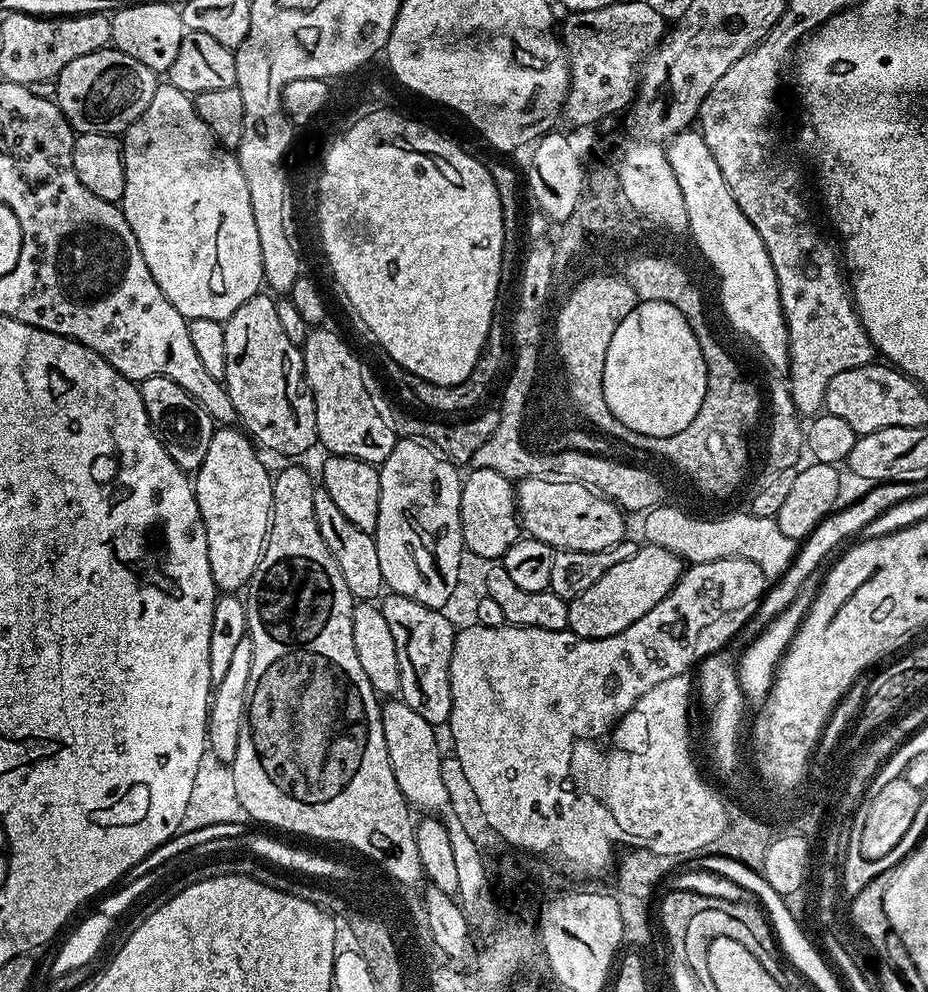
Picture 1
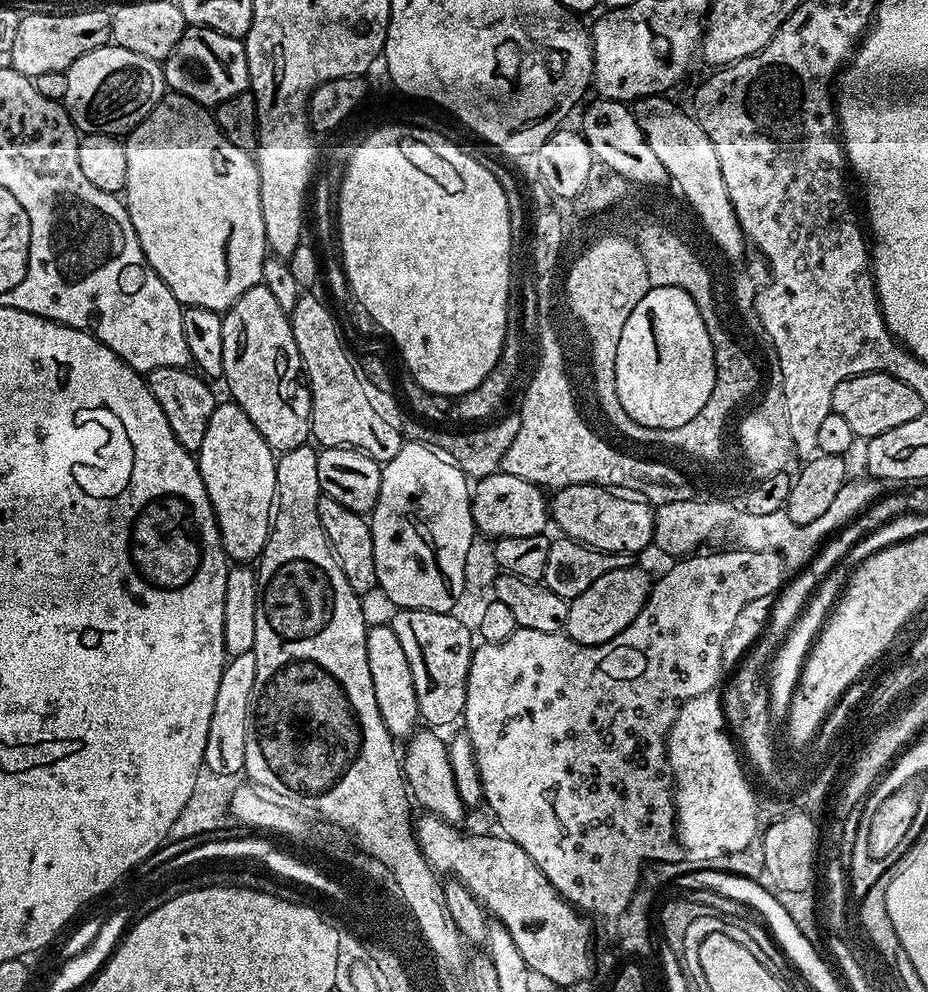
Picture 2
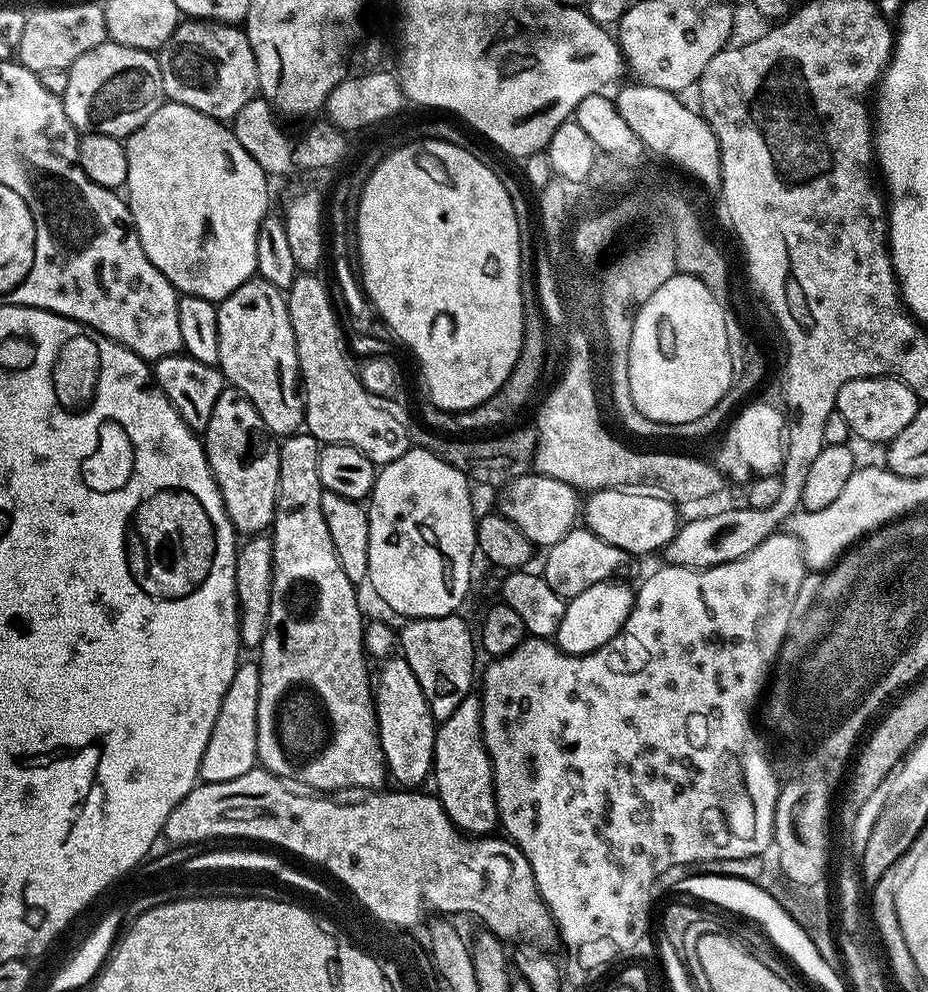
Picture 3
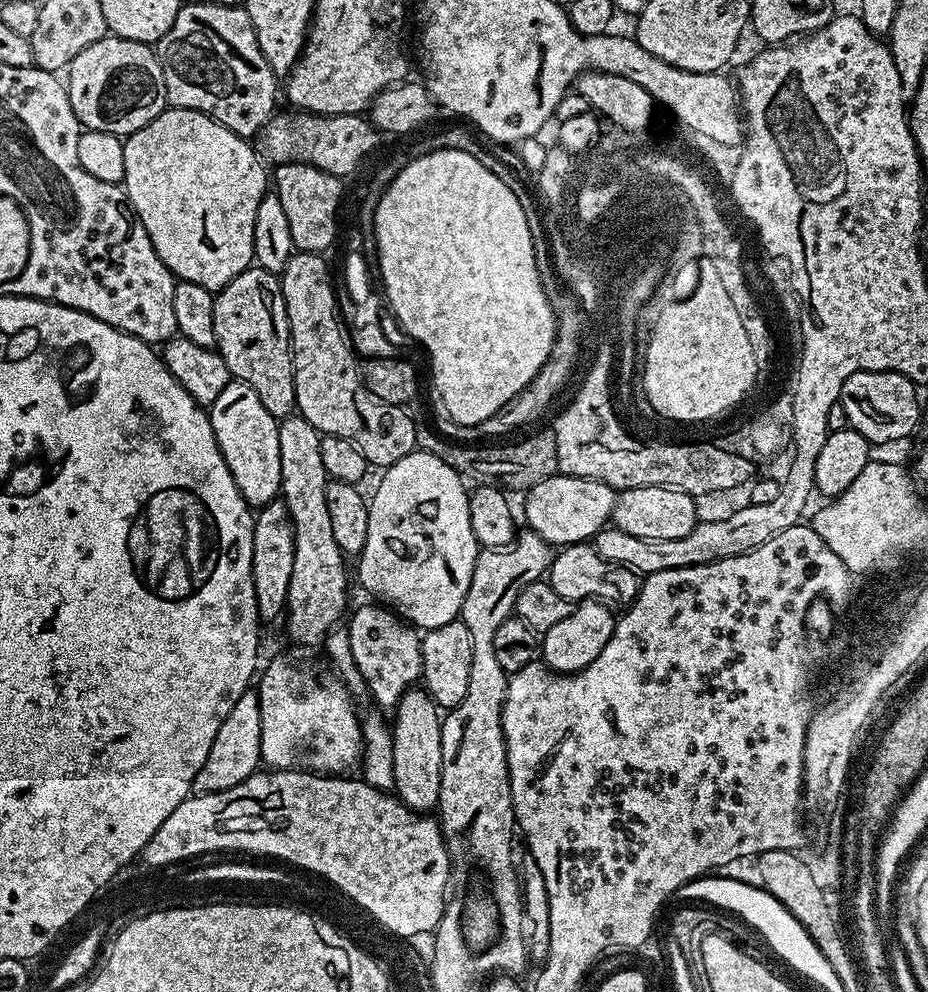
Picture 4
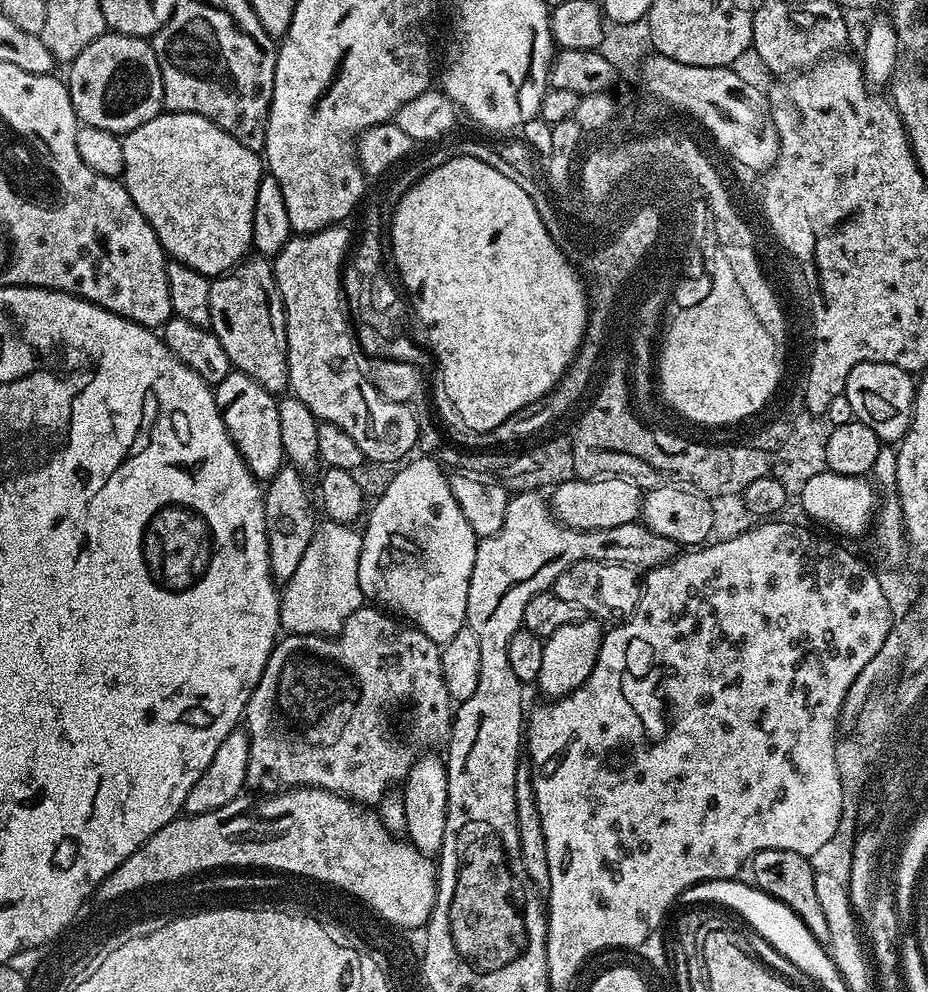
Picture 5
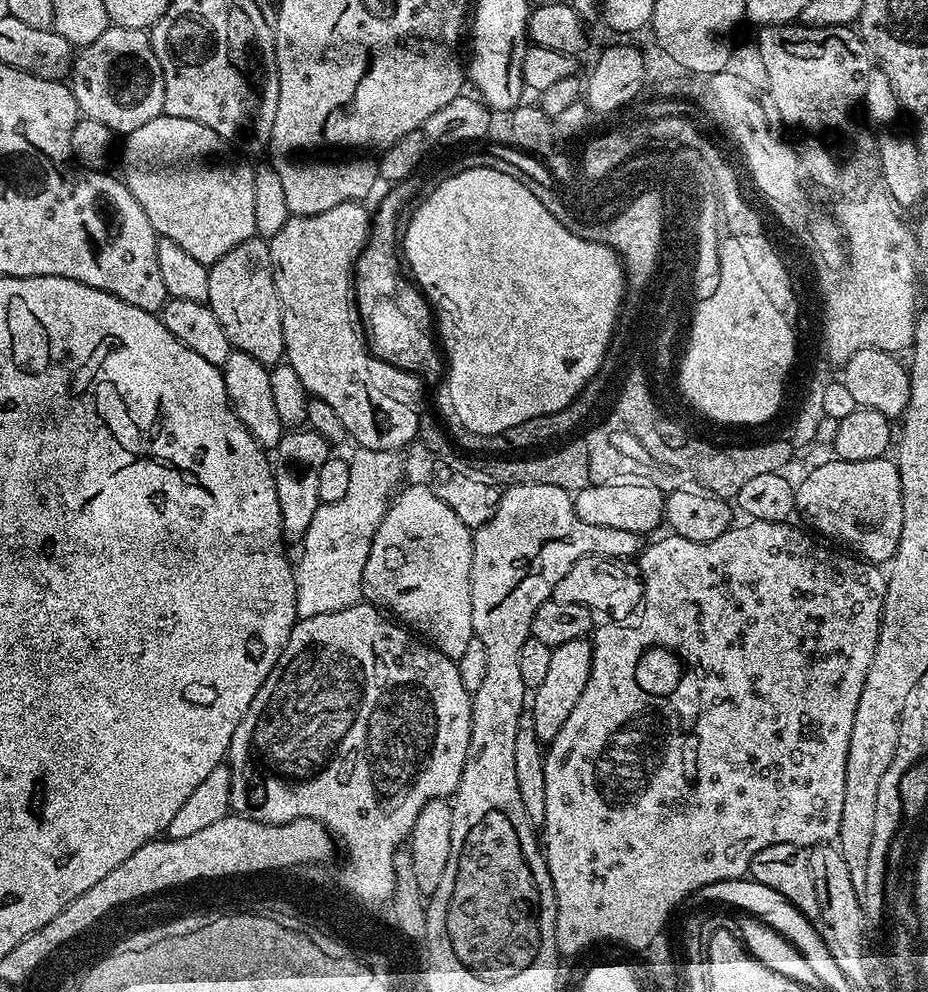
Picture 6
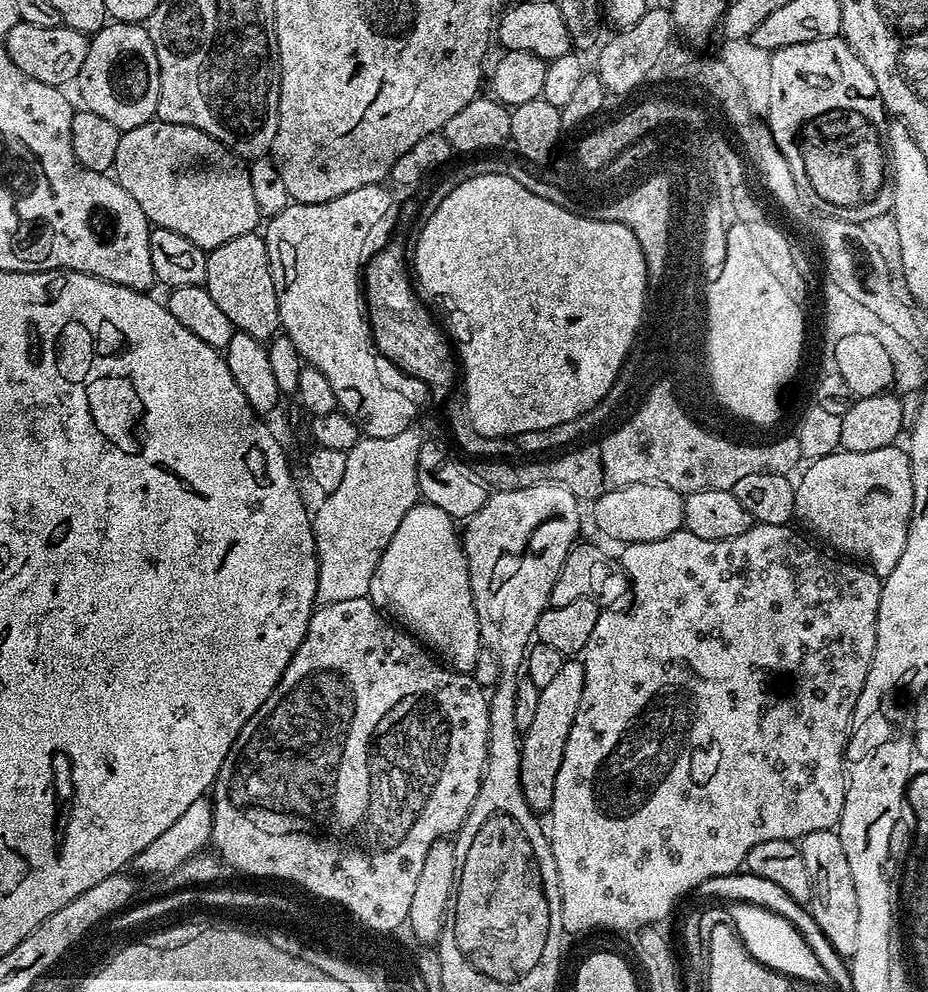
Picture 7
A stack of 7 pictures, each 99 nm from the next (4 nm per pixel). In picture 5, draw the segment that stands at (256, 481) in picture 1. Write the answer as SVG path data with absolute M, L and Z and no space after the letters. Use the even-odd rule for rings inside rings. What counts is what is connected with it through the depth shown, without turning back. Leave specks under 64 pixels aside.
M235 370L226 378L222 378L222 382L215 385L214 391L216 403L220 405L224 413L226 430L236 444L236 449L242 454L246 466L256 475L257 481L271 480L272 476L278 474L278 470L285 467L286 464L286 457L282 450L282 430L278 430L277 397L273 393L267 392L262 386L258 386L258 382L254 382L254 378Z

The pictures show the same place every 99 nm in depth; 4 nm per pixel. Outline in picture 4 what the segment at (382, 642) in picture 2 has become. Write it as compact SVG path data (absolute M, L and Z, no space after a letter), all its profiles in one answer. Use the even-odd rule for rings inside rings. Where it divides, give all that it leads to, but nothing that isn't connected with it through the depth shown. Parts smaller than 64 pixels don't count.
M420 686L409 687L394 709L395 718L391 721L392 741L394 742L394 792L406 807L413 812L428 814L439 805L442 786L442 712L432 701L427 691Z

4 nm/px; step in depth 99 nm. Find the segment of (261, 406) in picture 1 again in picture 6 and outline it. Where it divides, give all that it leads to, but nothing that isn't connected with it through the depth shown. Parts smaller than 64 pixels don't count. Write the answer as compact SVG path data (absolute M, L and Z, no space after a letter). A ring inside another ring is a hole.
M254 235L218 258L218 262L208 269L210 294L207 303L214 310L214 318L218 318L222 330L226 330L226 338L230 338L233 349L245 352L265 366L285 359L282 310L274 286L268 246L269 241L265 237Z

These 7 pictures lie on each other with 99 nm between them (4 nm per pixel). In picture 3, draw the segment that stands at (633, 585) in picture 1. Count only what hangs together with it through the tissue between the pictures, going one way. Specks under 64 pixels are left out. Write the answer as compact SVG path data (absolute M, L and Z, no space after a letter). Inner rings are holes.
M607 580L598 582L598 586L589 586L575 598L567 601L562 614L562 626L558 626L554 642L566 654L585 656L610 642L622 630L626 618L630 618L636 604L635 591L627 588L624 582Z

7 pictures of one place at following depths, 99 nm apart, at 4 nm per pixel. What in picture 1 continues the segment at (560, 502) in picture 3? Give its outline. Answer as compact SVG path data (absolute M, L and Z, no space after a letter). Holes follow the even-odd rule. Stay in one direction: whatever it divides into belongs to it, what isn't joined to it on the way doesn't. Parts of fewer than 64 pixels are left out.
M472 468L469 476L463 477L460 486L460 521L462 522L462 538L464 547L480 560L499 561L514 546L516 540L521 539L522 525L516 511L516 490L513 481L507 480L502 474L485 468Z

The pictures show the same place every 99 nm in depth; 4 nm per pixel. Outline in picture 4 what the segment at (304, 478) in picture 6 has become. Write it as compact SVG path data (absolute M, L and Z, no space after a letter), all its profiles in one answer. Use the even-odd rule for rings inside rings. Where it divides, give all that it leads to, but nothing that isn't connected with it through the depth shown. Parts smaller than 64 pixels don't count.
M283 499L271 500L255 513L254 554L252 573L254 574L254 598L258 598L258 614L261 621L276 620L285 615L290 590L290 574L294 574L294 530L292 519Z

